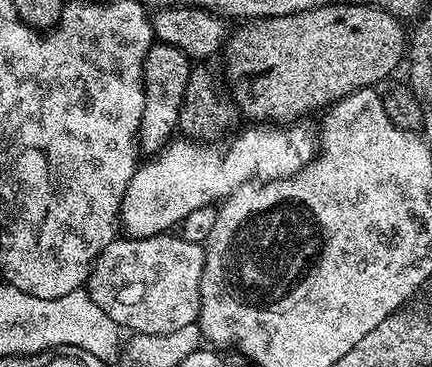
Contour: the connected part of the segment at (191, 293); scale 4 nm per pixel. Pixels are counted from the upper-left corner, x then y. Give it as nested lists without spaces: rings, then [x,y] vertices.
[[[177,233],[146,239],[118,237],[94,261],[87,290],[91,301],[126,332],[139,335],[175,333],[175,329],[183,329],[183,325],[197,321],[204,264],[204,246],[200,242],[180,239]]]

